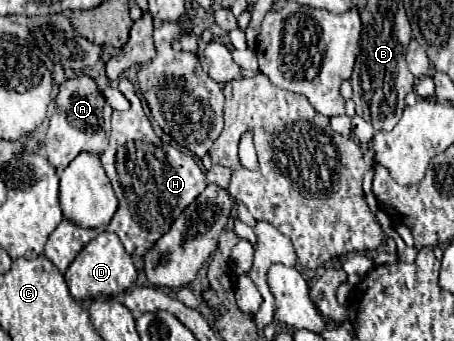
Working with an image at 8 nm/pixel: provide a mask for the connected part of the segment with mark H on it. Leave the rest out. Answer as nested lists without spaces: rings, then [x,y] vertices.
[[[120,78],[118,90],[132,104],[128,112],[112,112],[110,146],[100,156],[102,166],[114,186],[120,200],[114,218],[108,224],[108,232],[114,232],[128,254],[140,260],[152,244],[170,230],[180,212],[206,188],[206,172],[200,168],[192,154],[182,152],[176,144],[162,142],[144,114],[136,88],[128,78]]]

